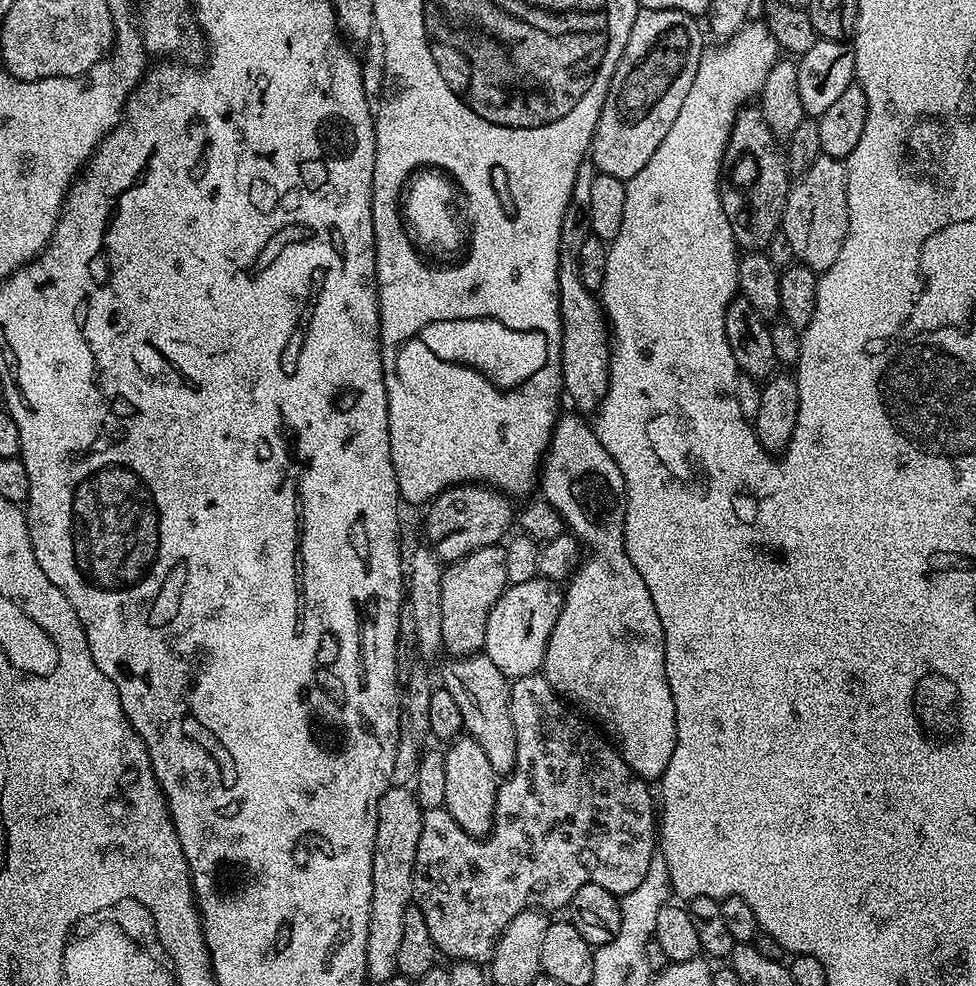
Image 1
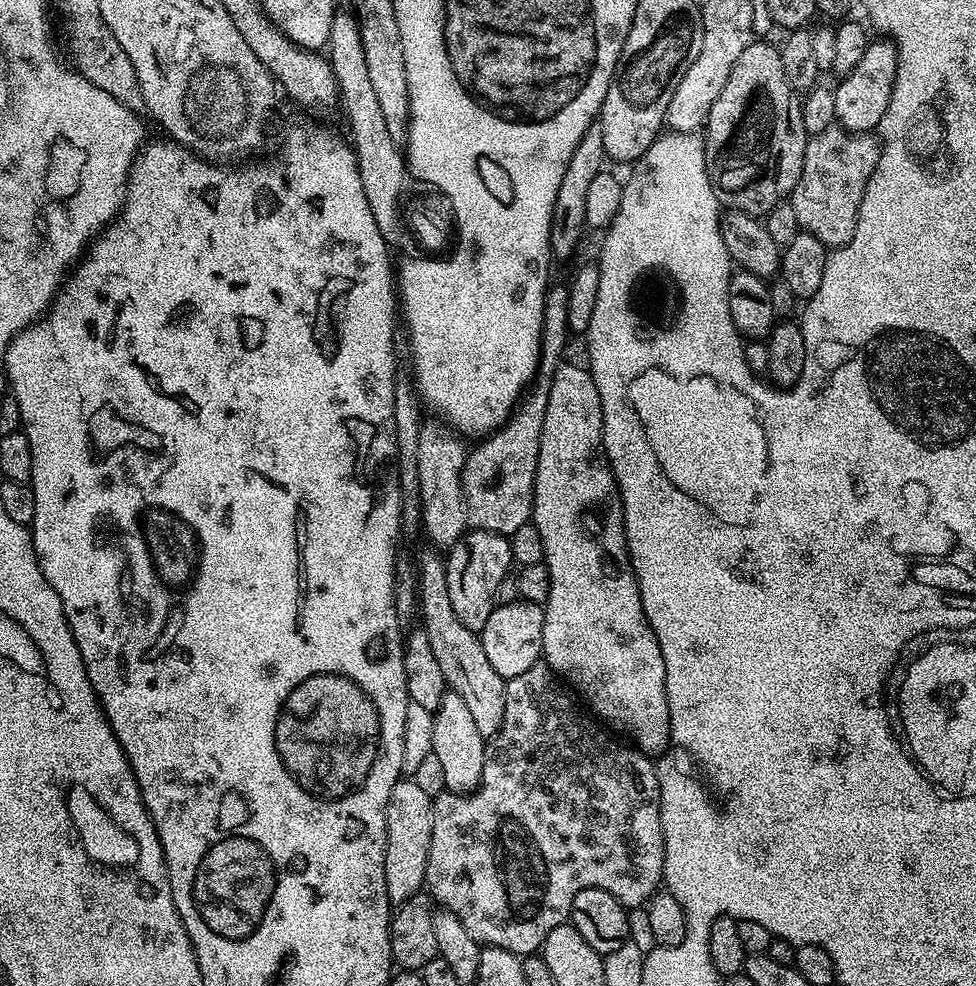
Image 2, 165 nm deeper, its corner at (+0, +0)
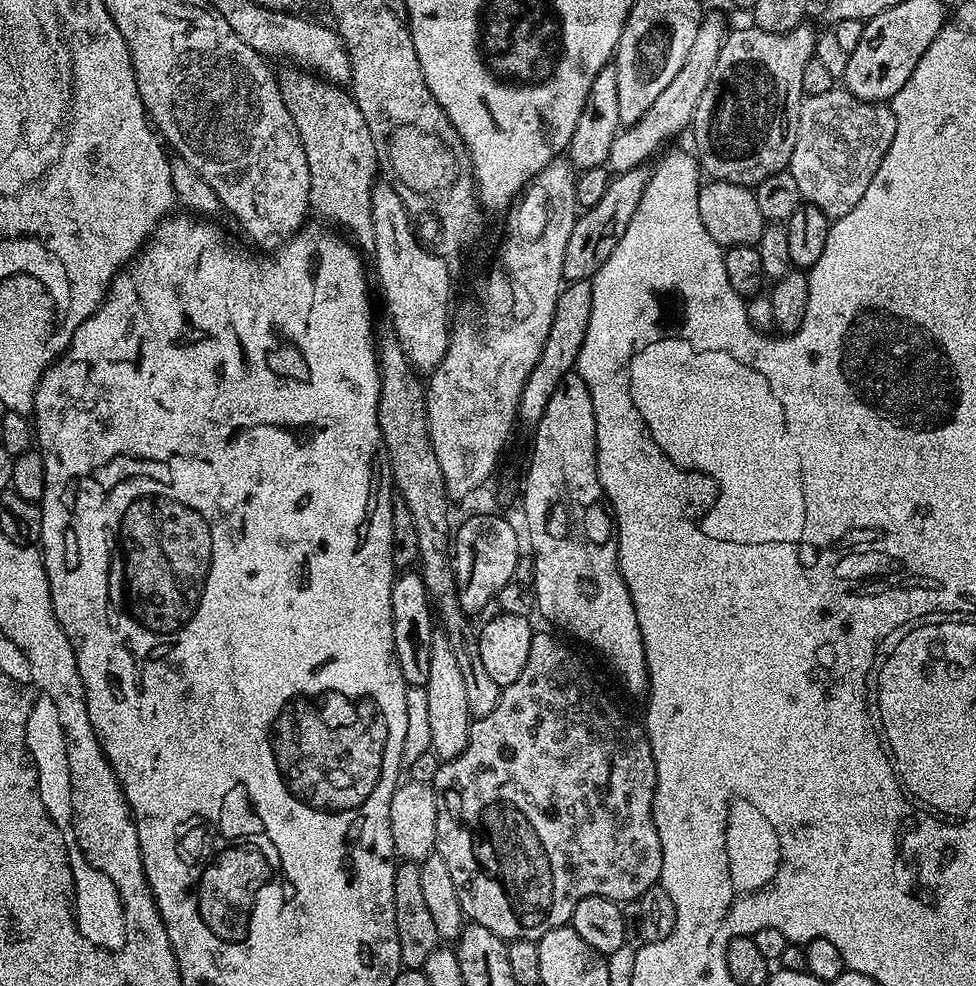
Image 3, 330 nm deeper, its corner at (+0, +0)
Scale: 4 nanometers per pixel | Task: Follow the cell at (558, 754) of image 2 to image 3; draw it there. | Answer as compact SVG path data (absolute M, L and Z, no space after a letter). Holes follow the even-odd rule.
M540 630L533 631L532 649L526 662L526 670L522 670L518 682L509 684L501 691L500 701L493 712L473 719L466 750L462 750L460 756L441 763L434 785L438 802L435 855L446 861L446 867L454 877L458 902L462 902L465 917L473 924L486 926L486 930L494 930L494 934L498 934L498 938L506 942L539 942L550 930L565 927L571 921L574 906L578 906L582 898L604 896L607 900L617 902L639 901L640 896L650 890L650 886L660 883L662 874L662 842L658 838L652 813L656 793L656 767L645 729L637 721L636 725L620 713L619 706L596 685L583 658L574 649L567 648L559 640L559 635L556 636Z

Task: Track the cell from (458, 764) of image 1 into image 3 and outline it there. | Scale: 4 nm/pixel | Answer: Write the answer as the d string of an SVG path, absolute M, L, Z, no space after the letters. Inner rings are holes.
M442 634L432 637L430 646L430 678L423 685L430 712L431 751L440 757L441 761L452 760L462 754L468 745L468 735L473 716L466 706L466 681L462 679L462 669L458 666L458 658L454 650L450 650L450 642Z

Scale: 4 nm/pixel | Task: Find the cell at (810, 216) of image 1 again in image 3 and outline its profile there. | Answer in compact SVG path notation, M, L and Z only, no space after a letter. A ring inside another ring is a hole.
M840 86L832 87L826 94L807 97L800 106L794 154L790 154L786 169L794 182L798 182L801 201L818 206L818 210L822 210L822 214L829 218L850 214L850 210L854 210L854 206L862 202L862 194L866 194L870 178L878 174L878 166L882 158L886 158L886 150L890 150L894 142L895 129L896 119L887 103L871 104Z

